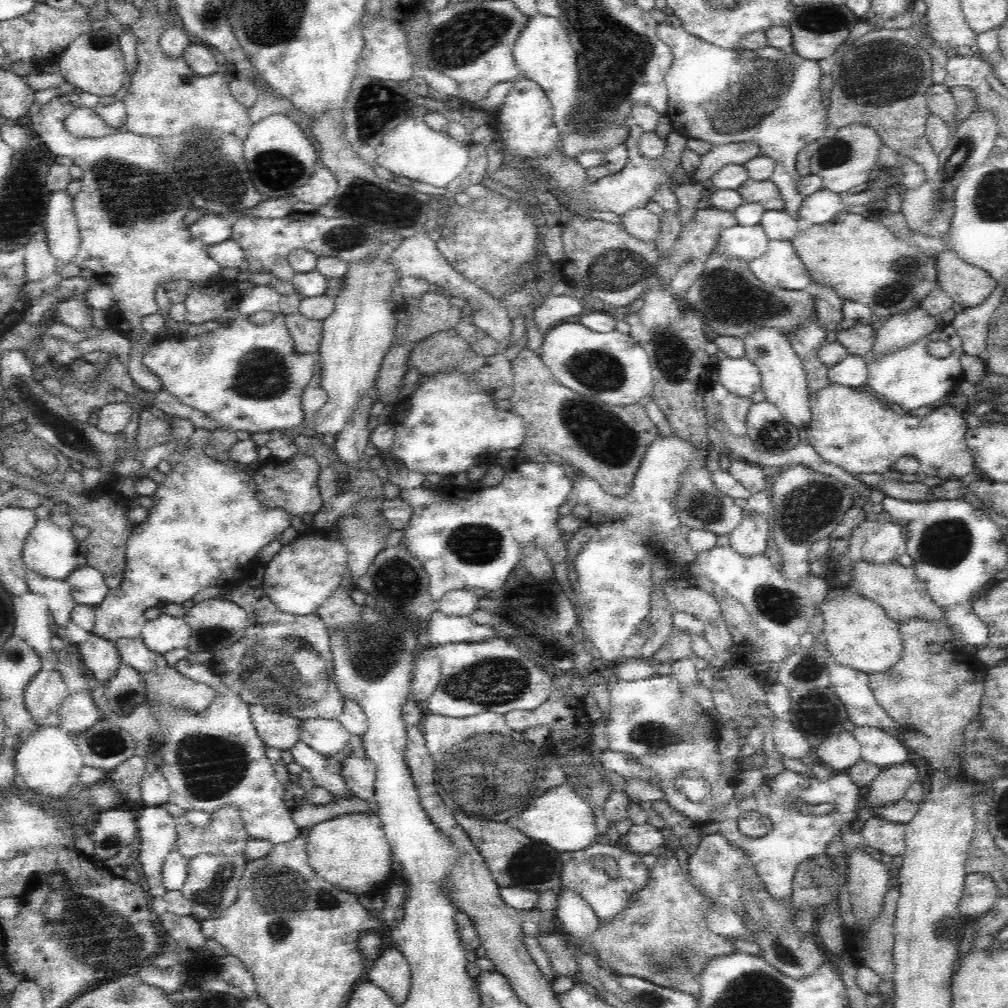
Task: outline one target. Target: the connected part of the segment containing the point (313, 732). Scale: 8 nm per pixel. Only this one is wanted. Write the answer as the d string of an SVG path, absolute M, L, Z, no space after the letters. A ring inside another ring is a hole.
M307 718L301 720L299 741L313 748L321 755L336 754L349 744L351 735L339 719Z

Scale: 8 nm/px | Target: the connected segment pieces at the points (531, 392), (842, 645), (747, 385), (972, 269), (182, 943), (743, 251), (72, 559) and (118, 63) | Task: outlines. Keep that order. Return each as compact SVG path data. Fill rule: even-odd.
M524 348L511 360L513 368L513 393L509 396L510 411L526 420L526 438L517 449L518 460L523 463L533 461L540 454L556 454L562 457L565 466L584 472L584 476L592 478L607 494L623 498L632 490L636 473L642 465L649 446L658 438L659 431L650 421L645 406L639 403L611 405L602 402L598 396L593 398L574 392L574 390L556 381L554 375L543 363L542 357L531 349Z
M851 586L831 589L821 605L822 640L838 664L863 673L881 673L894 666L902 654L898 621L891 619L876 602L861 596Z
M721 356L715 366L719 382L730 394L750 397L761 390L759 368L749 359Z
M948 246L934 258L937 286L964 308L978 306L997 285L986 270L963 262Z
M166 911L157 917L158 925L176 942L180 949L203 950L207 939L204 936L201 921L192 914L180 916Z
M736 223L736 226L722 230L715 251L749 264L765 254L768 243L769 238L760 223L754 226L740 226Z
M40 518L23 544L22 560L26 568L50 578L66 578L78 567L86 565L88 541L74 538L71 530L56 526L50 518Z
M109 28L90 29L87 34L82 34L59 55L56 63L59 72L75 86L77 92L90 92L99 97L116 94L123 87L123 78L127 75L119 37L112 34Z

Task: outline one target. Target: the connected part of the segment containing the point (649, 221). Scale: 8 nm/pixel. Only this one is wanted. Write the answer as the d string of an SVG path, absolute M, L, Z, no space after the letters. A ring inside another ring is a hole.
M646 207L633 208L620 215L620 222L632 238L654 241L659 231L659 217Z

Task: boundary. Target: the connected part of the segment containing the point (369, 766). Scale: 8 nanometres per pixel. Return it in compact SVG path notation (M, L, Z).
M359 746L344 760L340 770L352 796L369 800L375 796L375 764L366 756L365 748Z

